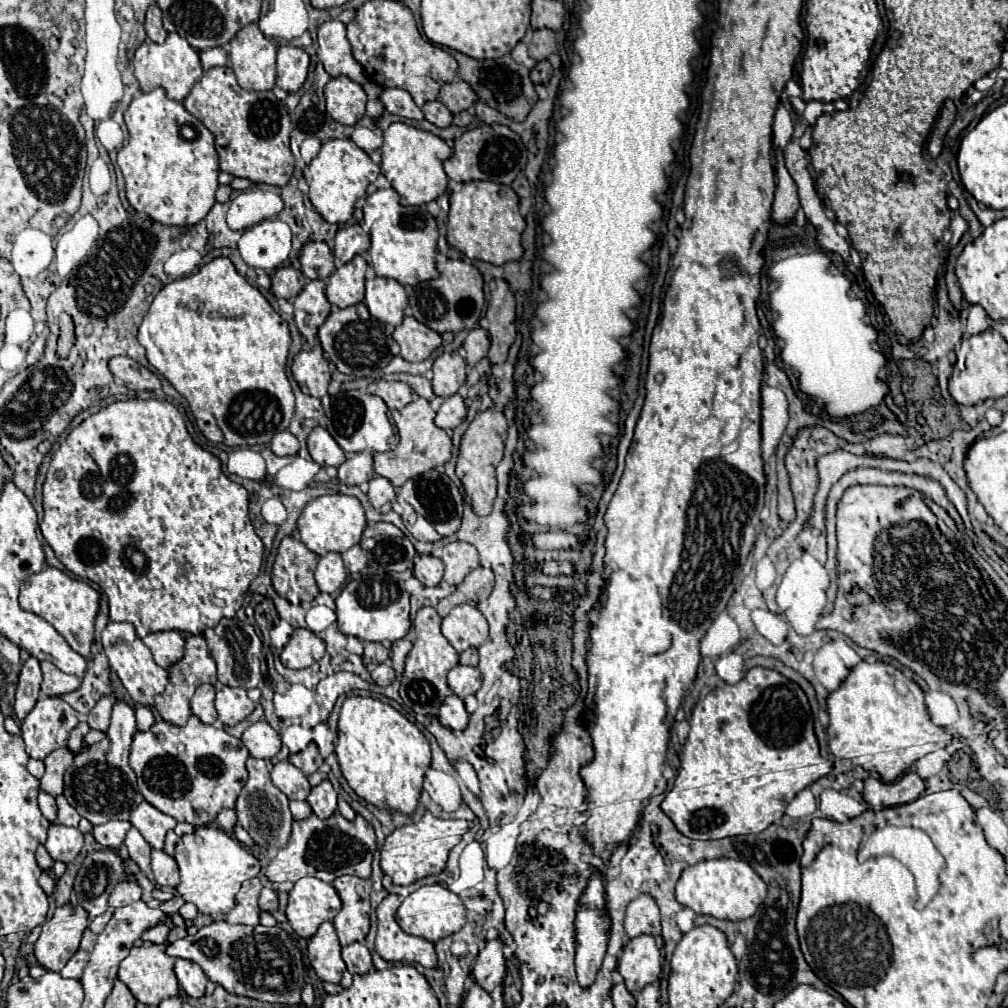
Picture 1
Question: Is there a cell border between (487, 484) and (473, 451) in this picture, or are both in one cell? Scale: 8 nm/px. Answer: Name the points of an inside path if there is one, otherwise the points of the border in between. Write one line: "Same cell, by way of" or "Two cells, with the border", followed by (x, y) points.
Same cell, by way of (477, 468)

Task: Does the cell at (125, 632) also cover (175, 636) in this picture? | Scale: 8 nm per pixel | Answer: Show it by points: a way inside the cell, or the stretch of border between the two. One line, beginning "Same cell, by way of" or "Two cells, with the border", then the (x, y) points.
Two cells, with the border (142, 638), (143, 643), (145, 643), (145, 645), (151, 650), (155, 663), (159, 665), (159, 667), (168, 670)

